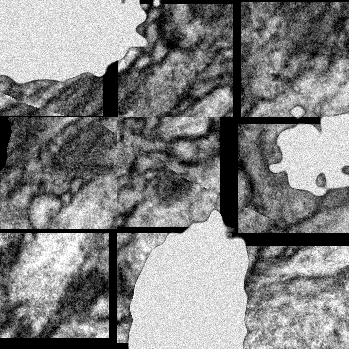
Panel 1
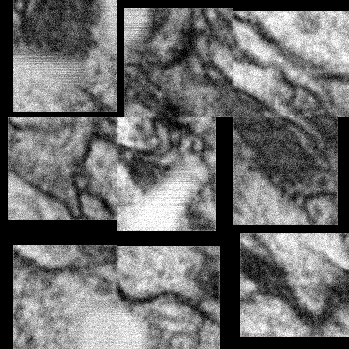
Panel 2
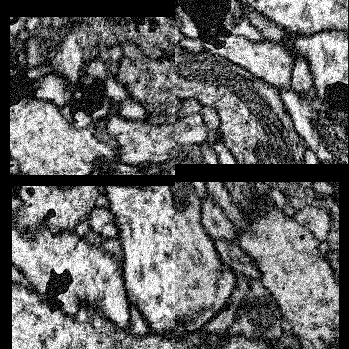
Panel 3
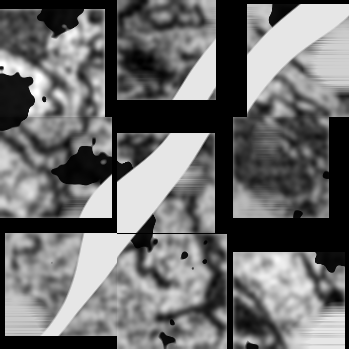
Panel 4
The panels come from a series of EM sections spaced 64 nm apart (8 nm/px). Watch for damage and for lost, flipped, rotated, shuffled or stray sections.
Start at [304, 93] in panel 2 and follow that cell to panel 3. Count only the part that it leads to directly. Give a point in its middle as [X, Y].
[300, 81]

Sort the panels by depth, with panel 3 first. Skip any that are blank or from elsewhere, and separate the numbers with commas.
3, 1, 2, 4

